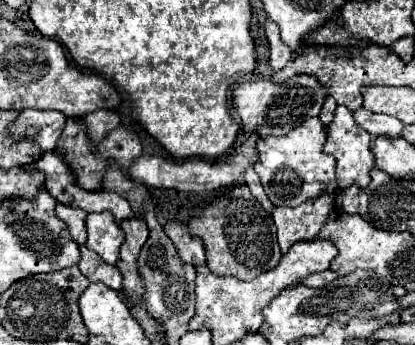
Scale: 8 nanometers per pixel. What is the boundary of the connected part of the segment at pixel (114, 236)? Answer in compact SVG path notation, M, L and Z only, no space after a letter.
M112 212L88 214L86 227L86 247L96 252L106 264L116 264L120 246L124 242L124 232L116 224Z

